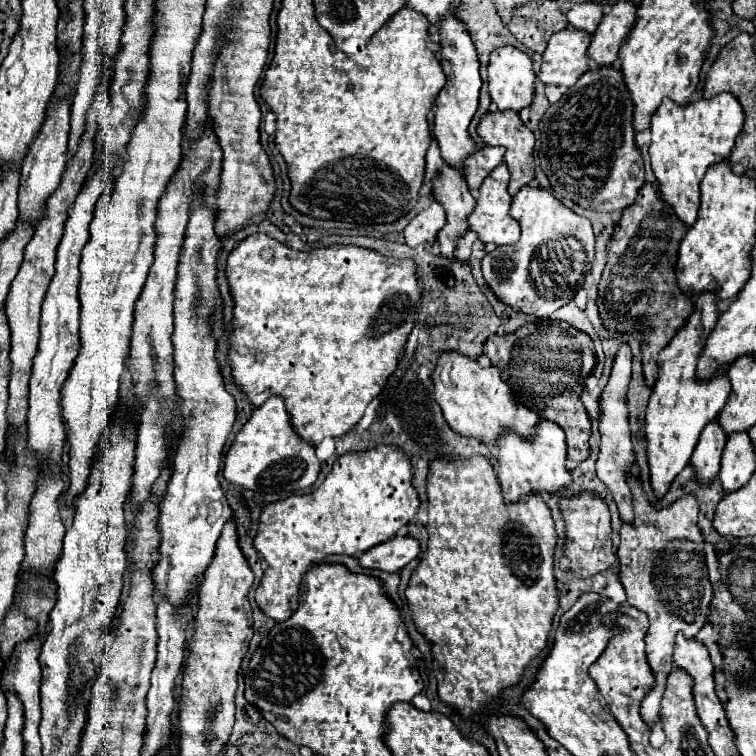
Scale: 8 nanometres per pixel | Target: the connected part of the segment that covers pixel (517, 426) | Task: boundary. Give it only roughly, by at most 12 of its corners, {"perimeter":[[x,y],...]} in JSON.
{"perimeter":[[442,351],[436,403],[460,435],[528,437],[540,415],[496,365]]}

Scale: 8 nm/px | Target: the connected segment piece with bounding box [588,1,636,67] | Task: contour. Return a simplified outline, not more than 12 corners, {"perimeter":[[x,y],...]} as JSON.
{"perimeter":[[618,1],[592,35],[588,55],[612,67],[636,7]]}

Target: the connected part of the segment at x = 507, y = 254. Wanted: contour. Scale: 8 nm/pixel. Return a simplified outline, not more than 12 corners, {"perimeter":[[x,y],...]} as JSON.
{"perimeter":[[540,187],[512,199],[518,243],[484,281],[548,319],[592,267],[592,225]]}

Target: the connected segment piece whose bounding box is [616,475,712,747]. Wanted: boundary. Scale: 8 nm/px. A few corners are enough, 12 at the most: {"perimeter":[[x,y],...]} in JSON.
{"perimeter":[[630,477],[618,577],[648,615],[656,685],[640,715],[664,743],[674,639],[706,623],[712,585],[694,495],[654,509]]}

